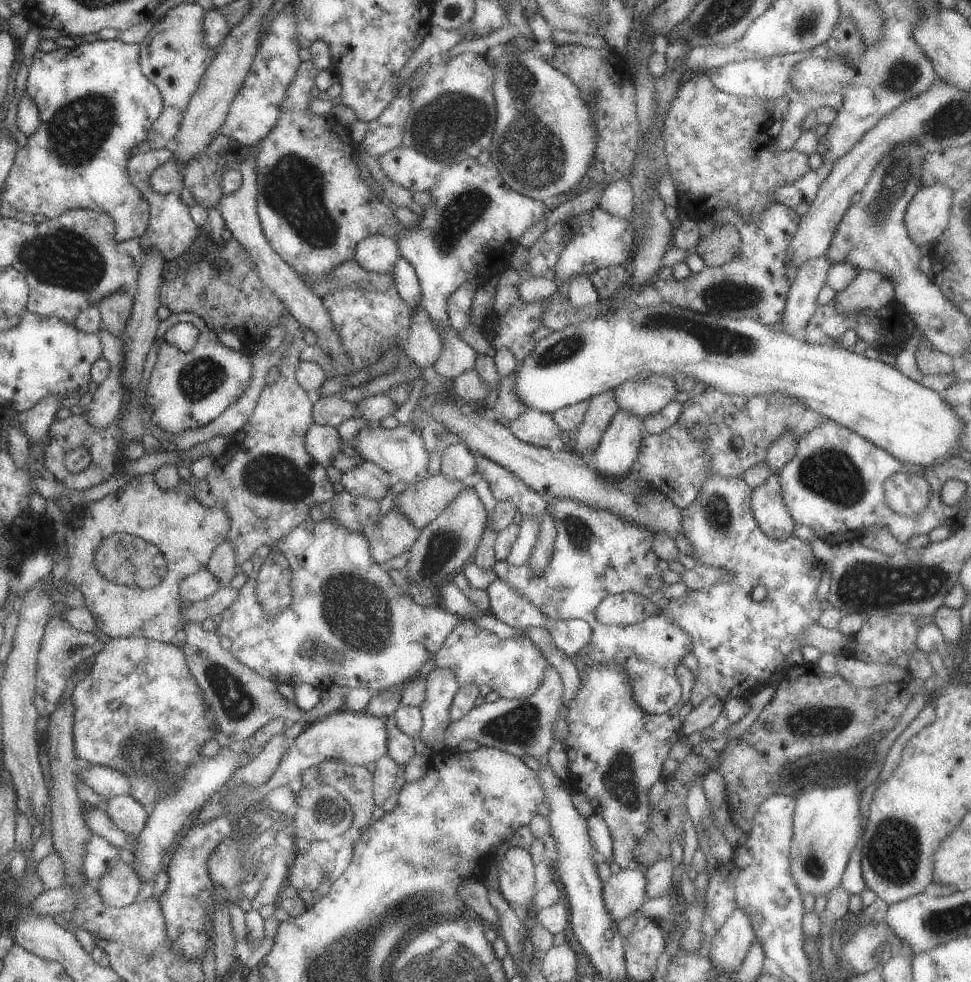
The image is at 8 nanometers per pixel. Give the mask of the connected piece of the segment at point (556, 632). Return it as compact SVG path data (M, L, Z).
M580 619L555 620L547 628L554 646L566 655L576 654L591 637L591 628Z

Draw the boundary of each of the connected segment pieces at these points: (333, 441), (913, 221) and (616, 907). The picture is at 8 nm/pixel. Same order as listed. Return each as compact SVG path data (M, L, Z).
M312 423L304 435L304 450L316 464L325 468L339 452L340 442L335 428Z
M921 184L909 200L903 216L907 236L916 247L931 246L937 241L947 226L949 206L951 190L945 184Z
M636 863L609 875L602 886L603 906L616 924L636 912L645 900L645 872L639 871Z

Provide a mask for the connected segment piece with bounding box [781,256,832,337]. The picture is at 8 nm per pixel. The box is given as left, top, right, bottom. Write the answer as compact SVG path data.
M819 256L796 268L781 316L781 331L784 334L797 337L802 333L817 308L816 298L831 266L827 256Z

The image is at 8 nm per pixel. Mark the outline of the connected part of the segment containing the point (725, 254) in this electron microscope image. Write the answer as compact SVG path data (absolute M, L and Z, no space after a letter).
M714 224L712 232L709 232L705 238L700 238L694 253L703 260L705 267L719 267L735 258L739 252L739 236L737 230L731 224Z

